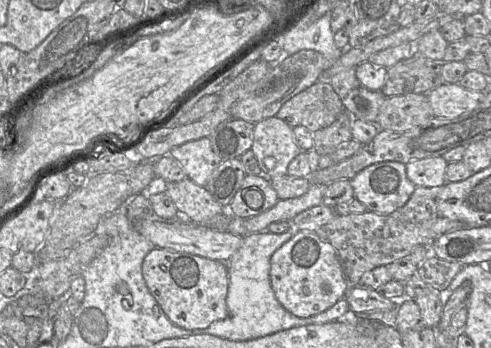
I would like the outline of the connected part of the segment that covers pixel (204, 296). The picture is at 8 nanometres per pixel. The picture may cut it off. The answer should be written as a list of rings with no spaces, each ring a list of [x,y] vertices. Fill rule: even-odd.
[[[154,247],[144,257],[142,275],[167,318],[180,328],[207,328],[214,321],[228,316],[228,271],[225,262]]]

